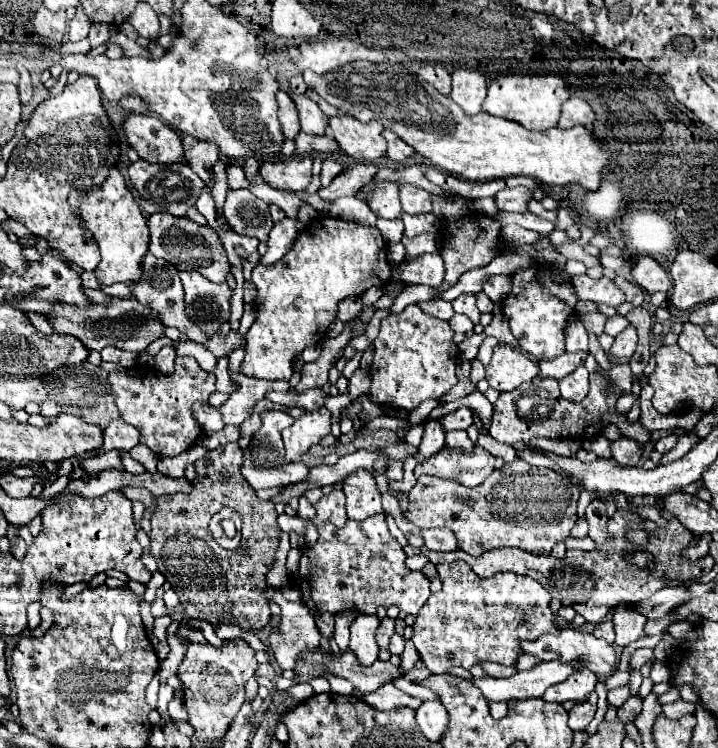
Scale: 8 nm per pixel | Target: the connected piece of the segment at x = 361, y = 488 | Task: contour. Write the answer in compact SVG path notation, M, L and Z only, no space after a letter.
M357 470L343 480L343 492L347 496L347 516L351 520L365 520L382 513L381 493L375 478L367 470Z

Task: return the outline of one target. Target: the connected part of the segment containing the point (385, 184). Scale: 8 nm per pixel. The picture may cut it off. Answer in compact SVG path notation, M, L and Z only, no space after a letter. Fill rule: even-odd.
M381 180L379 186L371 194L365 194L365 204L379 218L389 218L389 220L401 218L399 190L397 190L395 182Z

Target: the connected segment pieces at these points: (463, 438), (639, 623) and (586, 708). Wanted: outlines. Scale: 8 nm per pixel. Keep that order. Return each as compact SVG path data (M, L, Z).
M465 430L447 432L447 448L461 448L461 450L473 450L475 444L467 438Z
M621 604L617 606L615 610L615 616L613 616L613 628L615 628L615 634L617 634L617 640L615 640L615 646L627 646L629 642L635 642L639 638L643 638L643 624L647 622L645 616L641 614L635 614L635 612L629 612L627 610L627 604Z
M579 702L579 704L575 704L573 710L569 710L569 722L567 724L571 726L573 732L581 732L581 730L585 730L585 726L595 716L595 710L597 710L597 706L593 706L589 702Z

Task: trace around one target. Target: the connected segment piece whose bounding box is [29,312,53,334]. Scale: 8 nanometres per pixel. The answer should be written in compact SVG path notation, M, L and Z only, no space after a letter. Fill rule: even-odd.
M29 312L29 320L33 322L33 326L35 326L39 332L43 332L43 334L51 334L51 332L53 332L51 326L47 326L47 320L43 318L43 314L39 314L39 312Z

